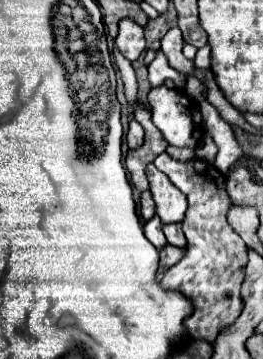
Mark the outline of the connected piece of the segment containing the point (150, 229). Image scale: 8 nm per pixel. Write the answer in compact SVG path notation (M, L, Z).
M157 215L145 223L145 237L147 237L157 249L163 249L163 247L167 245L167 239L165 239L161 227L163 227L163 223L161 223L161 219L159 219Z

